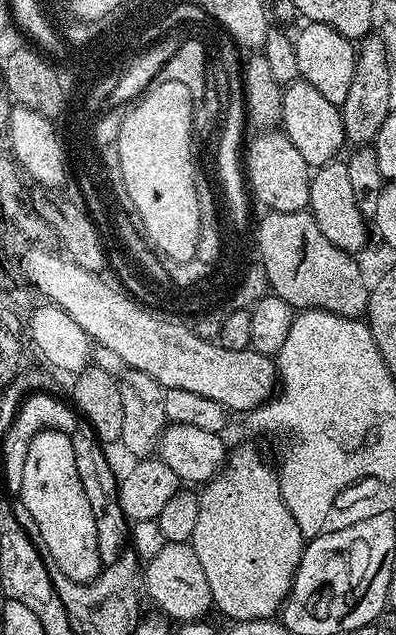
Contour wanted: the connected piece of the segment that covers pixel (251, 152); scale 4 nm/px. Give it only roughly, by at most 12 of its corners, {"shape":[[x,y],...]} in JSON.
{"shape":[[281,130],[244,151],[251,196],[267,212],[310,206],[312,168]]}

